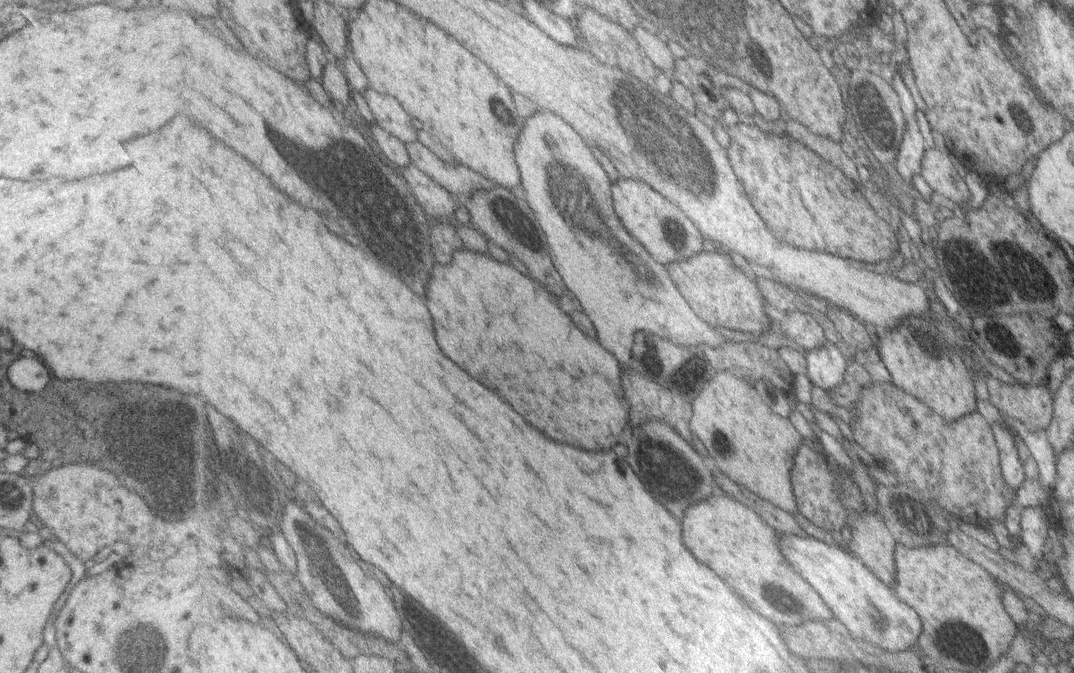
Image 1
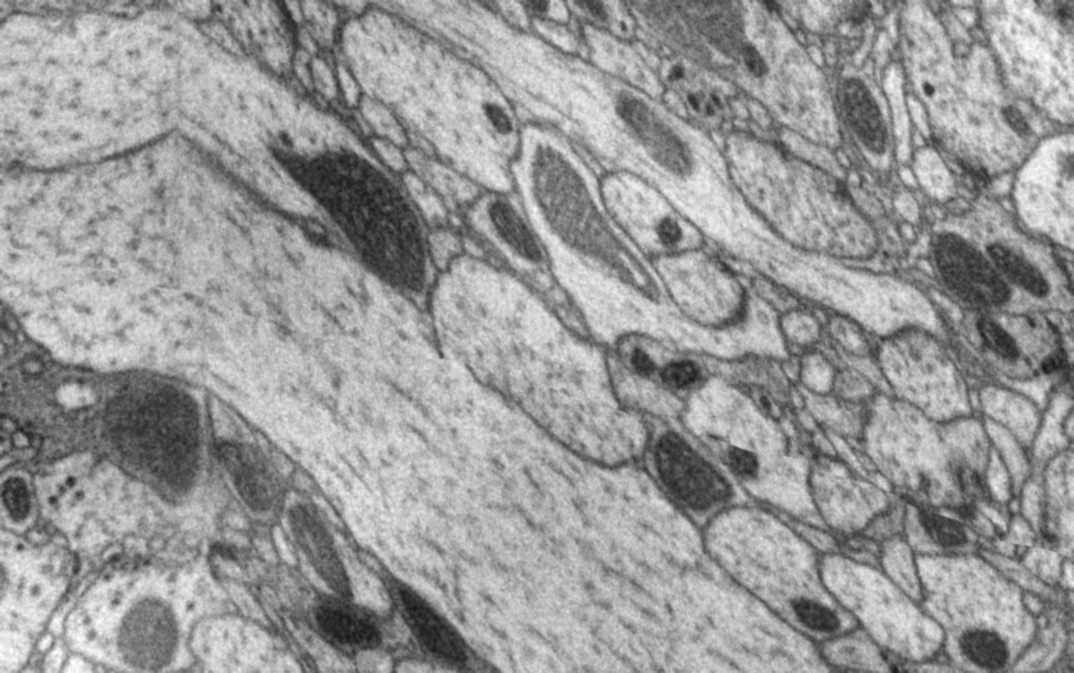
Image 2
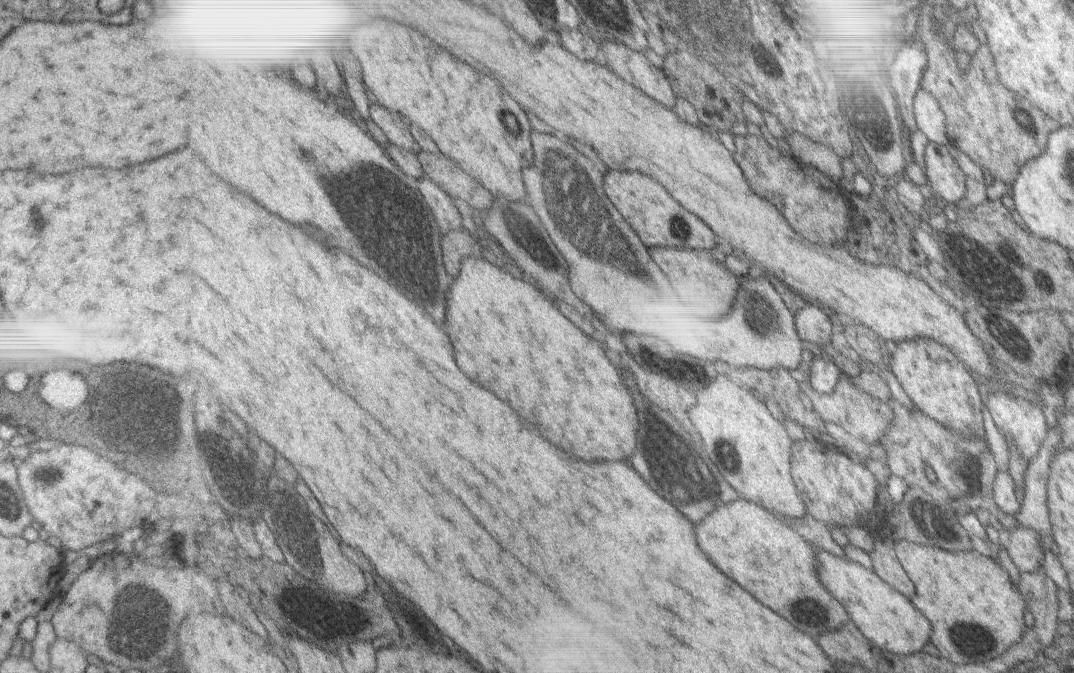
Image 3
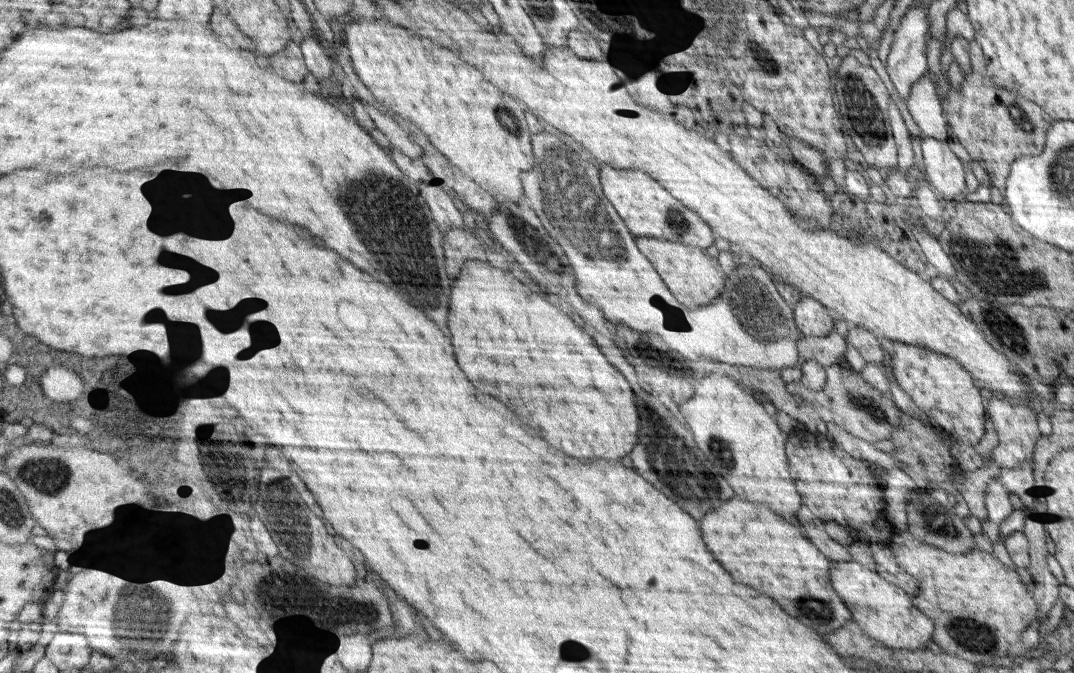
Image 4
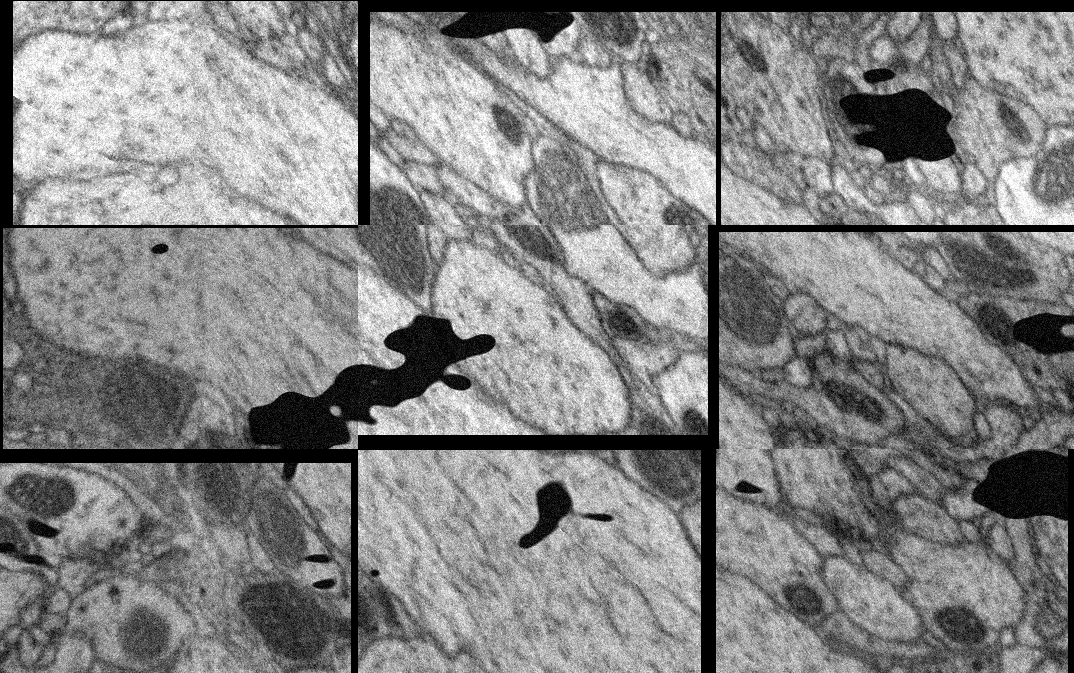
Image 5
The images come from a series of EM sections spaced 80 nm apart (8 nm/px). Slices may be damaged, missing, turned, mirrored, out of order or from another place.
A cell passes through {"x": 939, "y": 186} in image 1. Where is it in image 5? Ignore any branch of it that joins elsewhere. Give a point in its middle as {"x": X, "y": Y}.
{"x": 941, "y": 174}

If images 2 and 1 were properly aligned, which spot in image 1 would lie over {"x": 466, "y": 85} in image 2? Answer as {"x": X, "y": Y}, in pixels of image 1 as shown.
{"x": 470, "y": 80}

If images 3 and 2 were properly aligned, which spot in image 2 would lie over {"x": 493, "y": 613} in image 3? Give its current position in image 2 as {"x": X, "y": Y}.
{"x": 506, "y": 617}

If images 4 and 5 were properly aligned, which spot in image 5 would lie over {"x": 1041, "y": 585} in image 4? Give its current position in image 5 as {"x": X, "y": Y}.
{"x": 1026, "y": 577}

